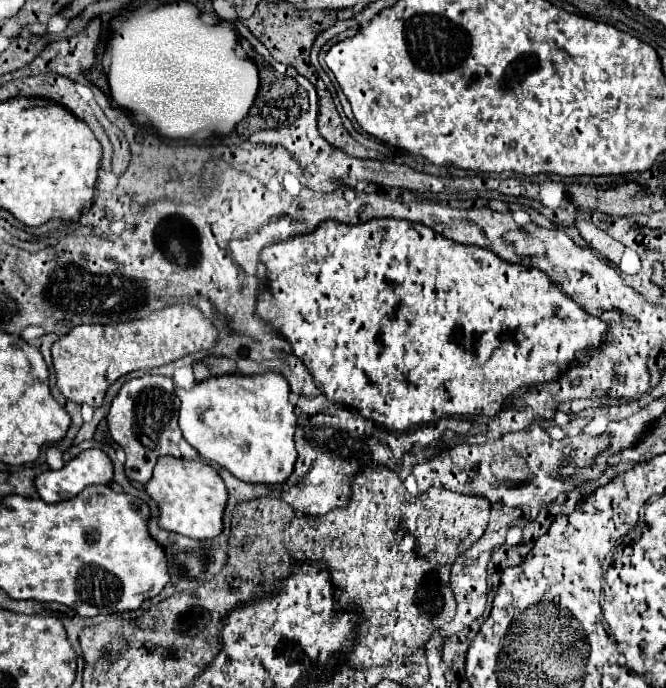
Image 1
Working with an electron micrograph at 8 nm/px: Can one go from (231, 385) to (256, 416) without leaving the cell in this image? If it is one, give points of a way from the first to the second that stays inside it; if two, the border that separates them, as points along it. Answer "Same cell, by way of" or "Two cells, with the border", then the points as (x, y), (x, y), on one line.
Same cell, by way of (240, 402)

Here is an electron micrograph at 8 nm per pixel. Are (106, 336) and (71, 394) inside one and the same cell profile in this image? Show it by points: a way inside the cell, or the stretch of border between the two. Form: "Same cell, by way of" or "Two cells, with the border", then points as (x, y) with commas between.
Same cell, by way of (109, 338), (103, 357), (91, 375)

